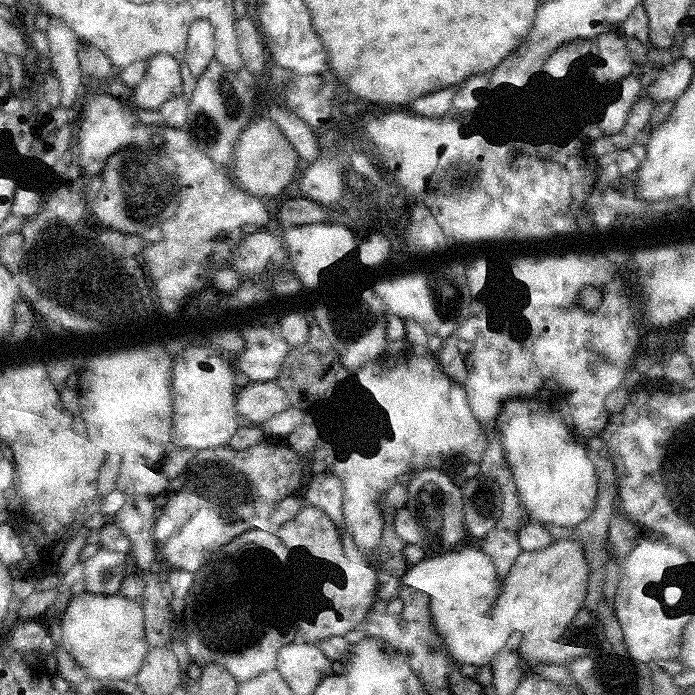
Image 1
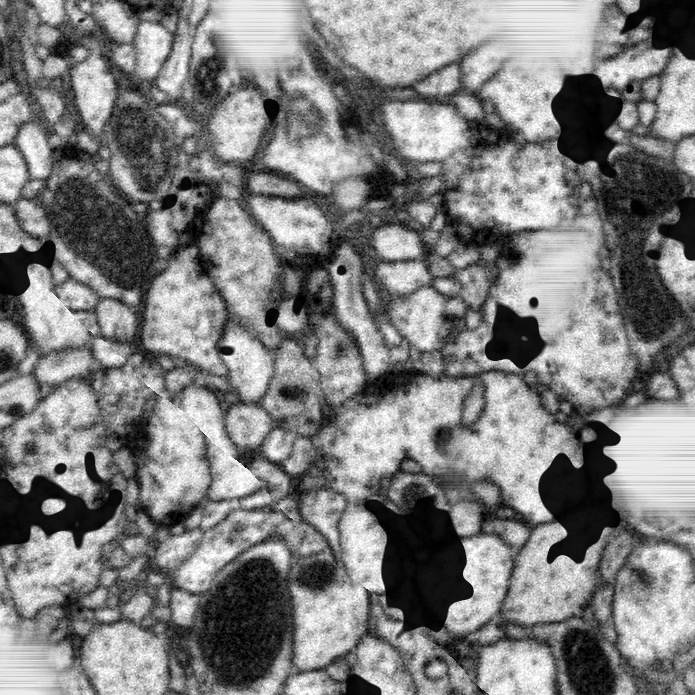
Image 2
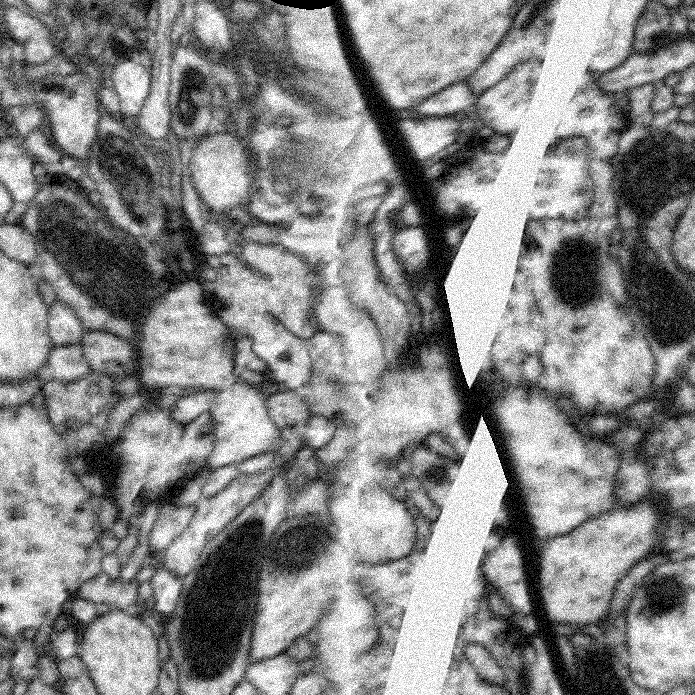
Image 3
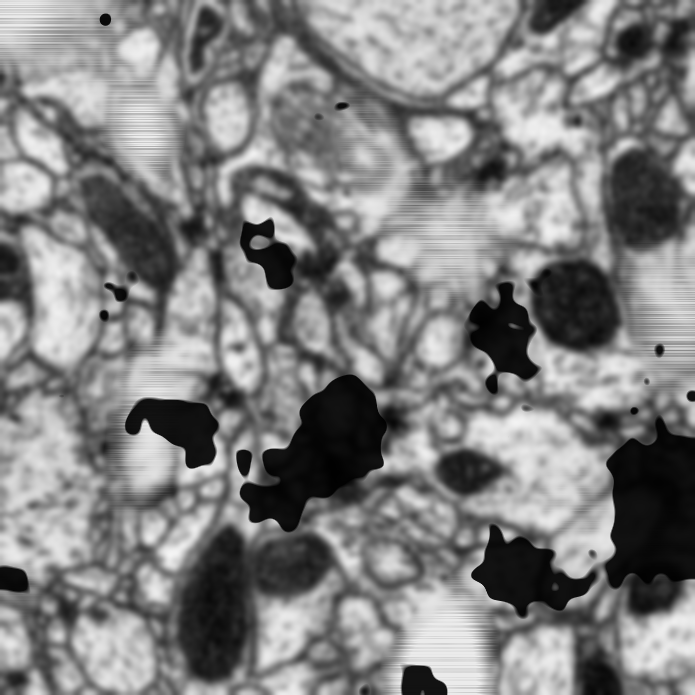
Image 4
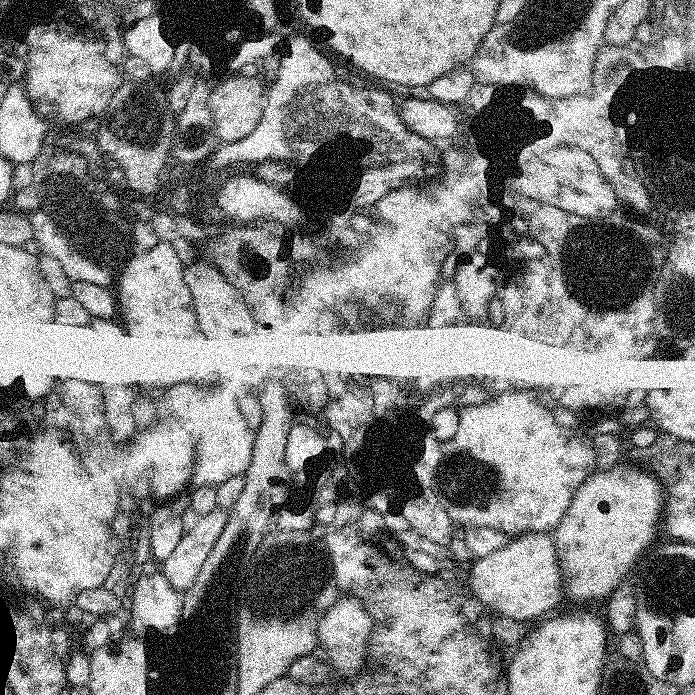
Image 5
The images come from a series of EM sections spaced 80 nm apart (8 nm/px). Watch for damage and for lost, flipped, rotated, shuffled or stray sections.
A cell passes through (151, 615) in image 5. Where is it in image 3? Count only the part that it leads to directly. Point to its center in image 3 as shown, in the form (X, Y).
(166, 590)

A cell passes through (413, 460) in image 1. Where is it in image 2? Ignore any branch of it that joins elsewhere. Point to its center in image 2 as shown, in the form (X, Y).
(539, 464)

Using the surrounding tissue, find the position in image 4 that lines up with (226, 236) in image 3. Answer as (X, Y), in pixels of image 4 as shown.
(236, 189)

